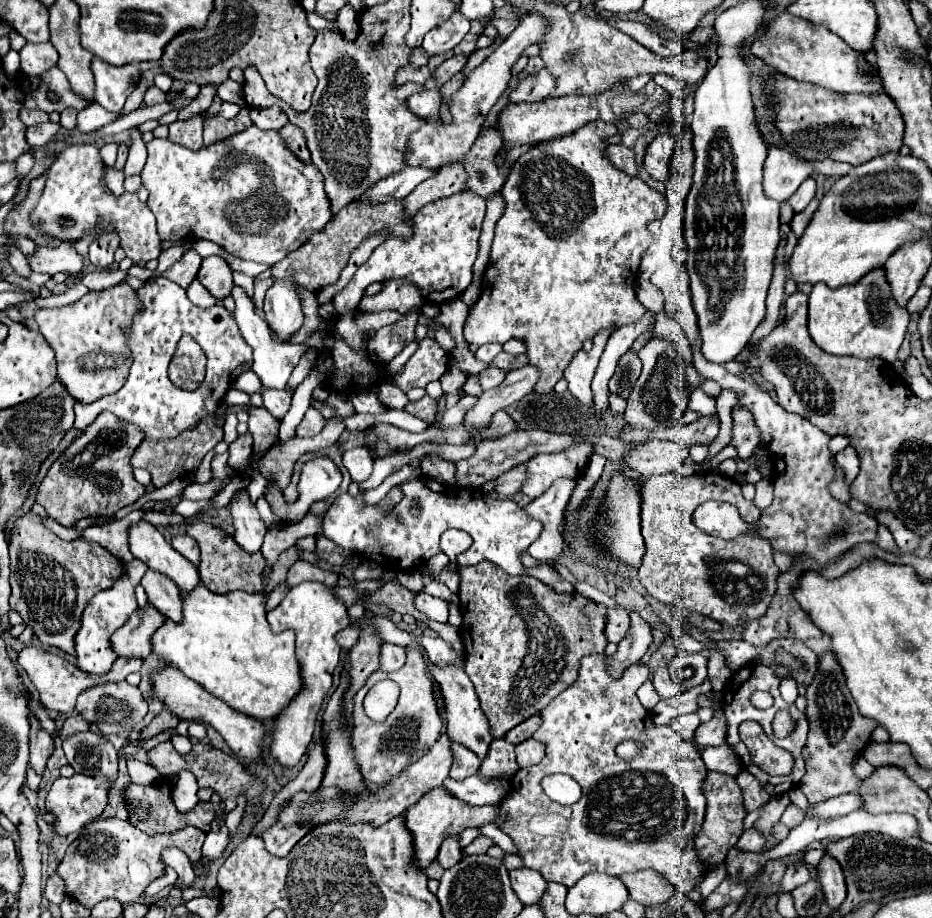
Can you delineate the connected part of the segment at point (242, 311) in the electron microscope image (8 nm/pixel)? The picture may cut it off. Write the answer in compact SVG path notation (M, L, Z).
M234 286L232 290L232 298L236 300L236 312L234 312L234 320L242 332L242 336L246 338L246 342L252 346L254 350L254 364L252 364L252 370L256 372L256 376L260 378L262 382L262 388L276 388L276 390L288 390L290 388L290 374L292 374L292 368L298 364L298 360L302 358L302 354L308 350L308 348L316 348L316 350L332 350L332 336L326 334L326 332L314 332L310 338L306 338L304 342L300 344L282 344L282 342L274 342L272 336L270 336L270 330L266 326L266 322L254 312L254 304L252 300L246 296L246 292L238 286Z

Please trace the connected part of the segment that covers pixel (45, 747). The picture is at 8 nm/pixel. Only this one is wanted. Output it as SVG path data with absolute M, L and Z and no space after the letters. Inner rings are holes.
M30 716L30 766L38 776L44 776L44 770L52 752L54 752L52 736L40 728L34 716Z

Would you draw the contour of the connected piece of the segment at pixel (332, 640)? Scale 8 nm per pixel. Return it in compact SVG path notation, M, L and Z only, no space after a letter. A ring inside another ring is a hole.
M302 582L294 586L284 596L284 600L266 614L266 620L274 632L282 632L288 628L296 632L296 658L302 668L304 688L292 700L292 704L274 720L270 746L272 756L280 764L294 766L312 742L316 714L332 686L332 672L340 662L340 646L336 642L336 634L350 626L350 618L346 614L344 602L340 602L330 588L320 582Z

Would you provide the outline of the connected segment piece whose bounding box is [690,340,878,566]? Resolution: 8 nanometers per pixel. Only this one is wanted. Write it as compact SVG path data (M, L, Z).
M702 341L690 343L693 353L693 366L702 378L718 382L722 388L728 388L738 394L738 406L748 408L754 418L756 426L762 432L764 446L772 452L774 458L774 502L762 510L760 520L752 526L746 524L736 506L726 502L704 502L694 512L694 524L704 530L706 534L712 534L716 538L732 540L738 536L760 536L770 542L772 550L786 552L790 556L806 554L814 558L820 566L826 566L828 562L838 560L844 552L852 550L856 544L874 542L876 540L876 528L878 522L870 518L868 514L858 514L850 510L846 504L834 500L828 494L828 484L832 482L836 474L836 466L830 462L830 448L828 440L830 436L822 430L816 430L806 418L786 412L778 402L770 398L766 390L762 390L758 384L750 384L744 378L732 376L724 366L710 364L701 353Z

